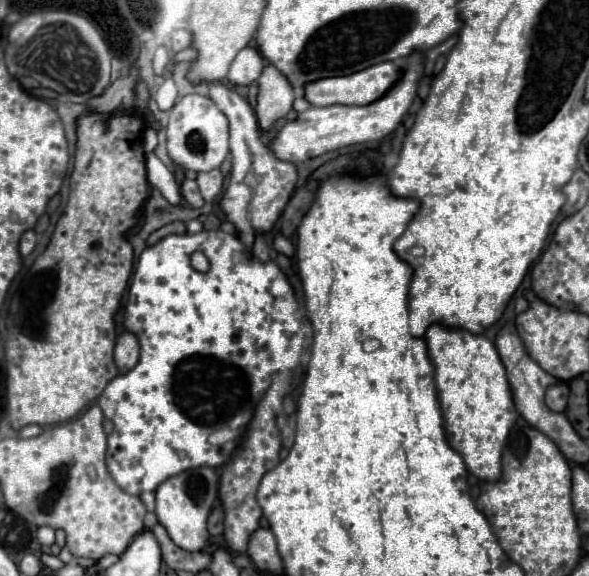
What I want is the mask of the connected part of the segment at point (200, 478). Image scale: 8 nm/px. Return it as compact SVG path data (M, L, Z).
M214 468L186 470L172 476L156 490L156 516L158 522L168 530L168 536L176 546L188 552L200 552L210 546L208 534L208 514L218 498L218 476Z

